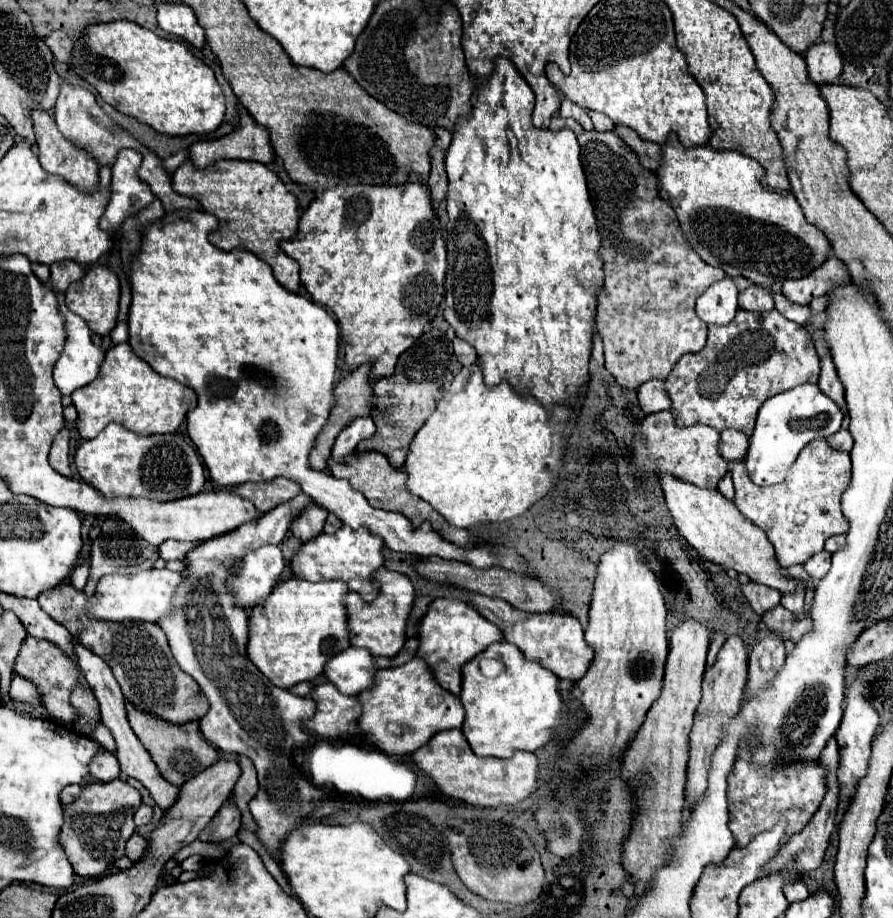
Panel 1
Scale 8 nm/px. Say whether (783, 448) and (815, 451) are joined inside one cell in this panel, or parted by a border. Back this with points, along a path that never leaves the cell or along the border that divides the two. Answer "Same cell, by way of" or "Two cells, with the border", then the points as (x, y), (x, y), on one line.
Two cells, with the border (743, 460), (746, 474), (754, 484), (763, 487), (779, 484), (786, 479), (787, 473), (792, 469), (802, 448), (805, 448), (812, 440), (826, 439)

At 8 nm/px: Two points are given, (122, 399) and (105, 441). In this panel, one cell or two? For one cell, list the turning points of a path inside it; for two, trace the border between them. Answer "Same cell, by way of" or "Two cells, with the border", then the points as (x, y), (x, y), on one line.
Two cells, with the border (83, 441), (95, 438), (111, 423), (121, 424), (124, 428), (139, 435), (176, 434)

